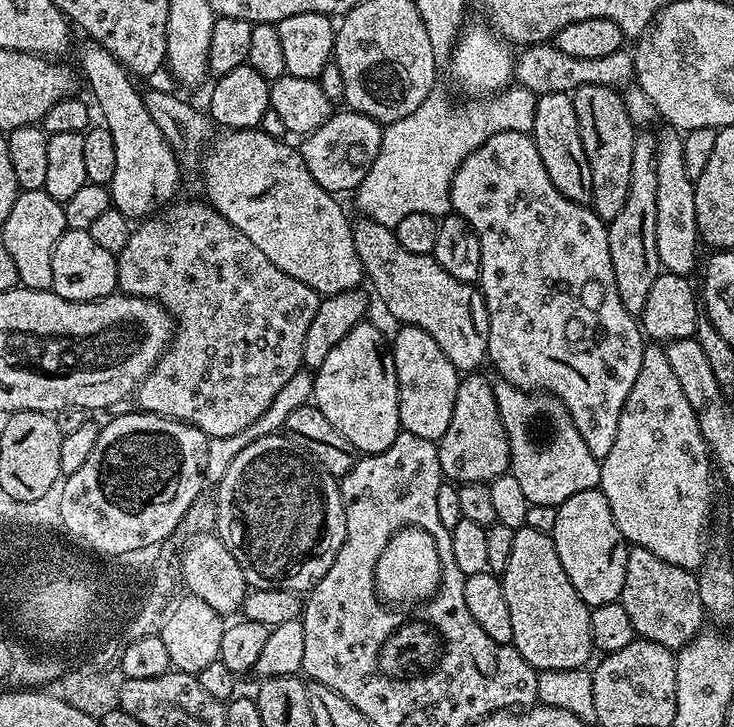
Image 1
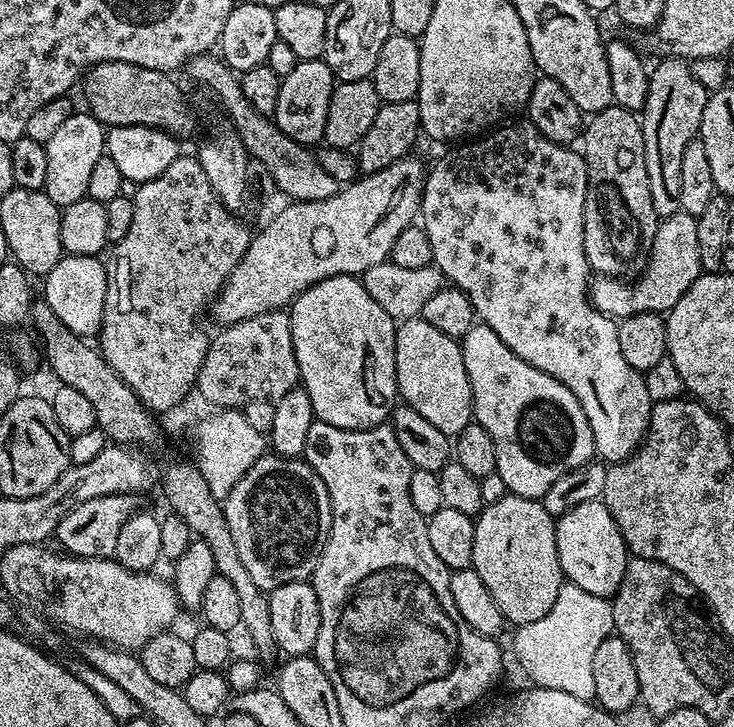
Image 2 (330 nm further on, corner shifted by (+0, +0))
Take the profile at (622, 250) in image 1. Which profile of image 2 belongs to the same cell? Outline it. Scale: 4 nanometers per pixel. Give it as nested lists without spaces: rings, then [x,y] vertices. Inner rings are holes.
[[[664,58],[664,61],[655,69],[651,69],[648,78],[648,97],[642,109],[642,134],[644,135],[644,161],[646,162],[646,178],[650,178],[650,202],[654,202],[657,217],[663,218],[680,211],[678,198],[681,171],[682,153],[692,140],[697,139],[702,122],[702,110],[706,110],[710,92],[694,78],[689,68],[689,61],[683,58]]]

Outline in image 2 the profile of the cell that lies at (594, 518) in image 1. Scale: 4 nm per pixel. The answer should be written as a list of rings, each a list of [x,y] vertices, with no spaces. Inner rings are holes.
[[[603,499],[582,502],[582,506],[574,506],[574,510],[559,516],[556,520],[556,541],[558,562],[567,583],[586,590],[586,594],[605,598],[615,596],[626,574],[630,553],[618,530],[618,522],[614,522]]]

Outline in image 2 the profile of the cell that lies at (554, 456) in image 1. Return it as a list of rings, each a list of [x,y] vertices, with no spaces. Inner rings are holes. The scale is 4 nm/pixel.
[[[473,323],[462,338],[462,347],[472,387],[474,420],[494,438],[495,472],[511,495],[540,500],[562,474],[596,456],[590,422],[566,385],[530,366],[530,362],[522,362],[485,324]]]

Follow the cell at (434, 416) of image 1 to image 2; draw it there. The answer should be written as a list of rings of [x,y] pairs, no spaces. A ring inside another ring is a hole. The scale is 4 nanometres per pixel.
[[[419,318],[405,320],[396,329],[396,390],[399,399],[410,405],[426,422],[433,424],[442,434],[455,438],[459,432],[470,423],[473,423],[472,387],[470,378],[466,374],[464,349],[454,338],[442,334],[430,322]]]

